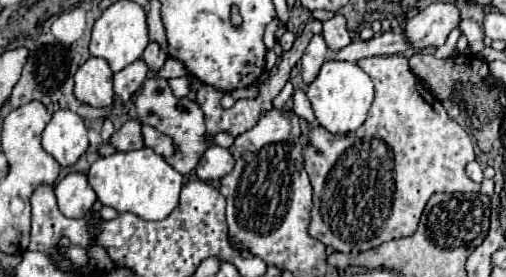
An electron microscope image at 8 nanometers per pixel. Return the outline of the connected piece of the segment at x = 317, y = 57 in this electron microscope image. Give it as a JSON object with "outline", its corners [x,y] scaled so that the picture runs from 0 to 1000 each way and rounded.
{"outline":[[[623,123],[595,209],[595,274],[599,274],[603,303],[615,303],[623,289],[623,274],[630,267],[630,245],[646,217],[646,202],[650,202],[650,181],[646,181],[638,130]]]}

